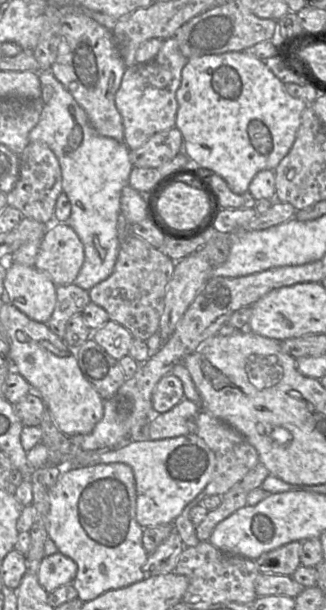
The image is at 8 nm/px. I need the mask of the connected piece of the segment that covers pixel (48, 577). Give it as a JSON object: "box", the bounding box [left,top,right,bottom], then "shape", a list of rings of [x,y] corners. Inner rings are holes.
{"box":[37,552,76,593],"shape":[[[57,552],[42,559],[37,571],[37,578],[44,590],[50,593],[63,585],[72,584],[76,574],[75,561]]]}

